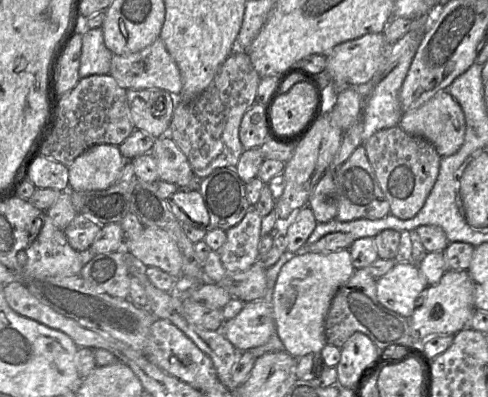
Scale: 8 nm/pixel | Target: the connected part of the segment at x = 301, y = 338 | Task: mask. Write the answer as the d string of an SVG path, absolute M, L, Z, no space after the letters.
M349 249L332 253L313 253L302 250L287 261L276 279L271 304L276 333L284 350L295 358L320 353L327 345L325 319L338 291L355 272Z

